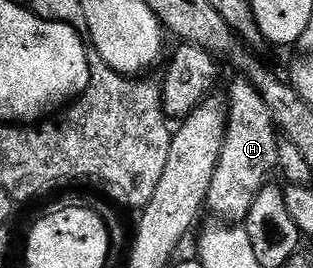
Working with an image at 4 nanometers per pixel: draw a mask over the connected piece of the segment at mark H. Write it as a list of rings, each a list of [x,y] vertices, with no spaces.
[[[242,76],[236,77],[236,79],[236,82],[231,86],[231,91],[227,94],[227,98],[225,97],[227,131],[221,148],[221,156],[217,160],[217,172],[213,172],[213,184],[207,193],[206,205],[208,211],[212,210],[219,217],[219,220],[227,224],[246,223],[247,214],[251,210],[257,192],[261,192],[261,188],[268,185],[270,178],[267,177],[271,173],[276,173],[278,164],[277,144],[281,137],[273,116],[269,112],[269,108],[265,108],[265,100],[261,100],[257,88]]]

